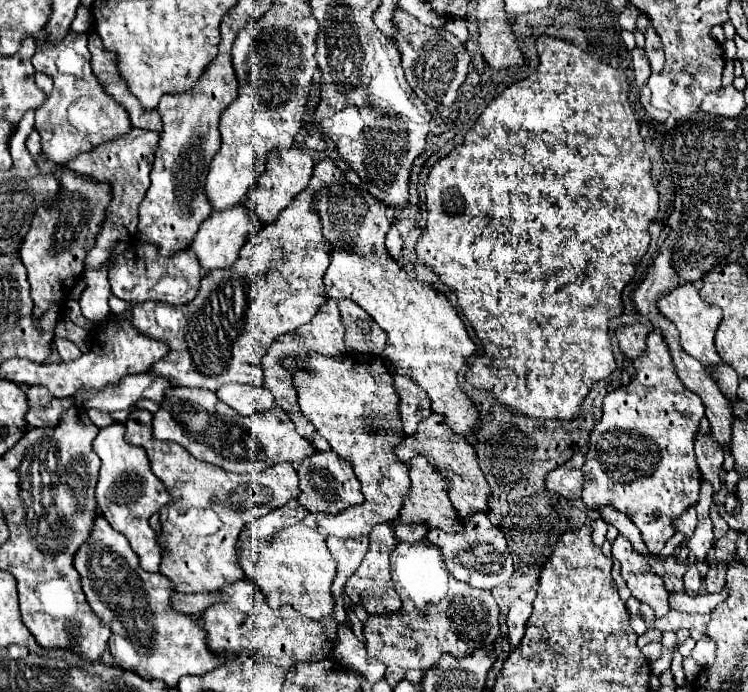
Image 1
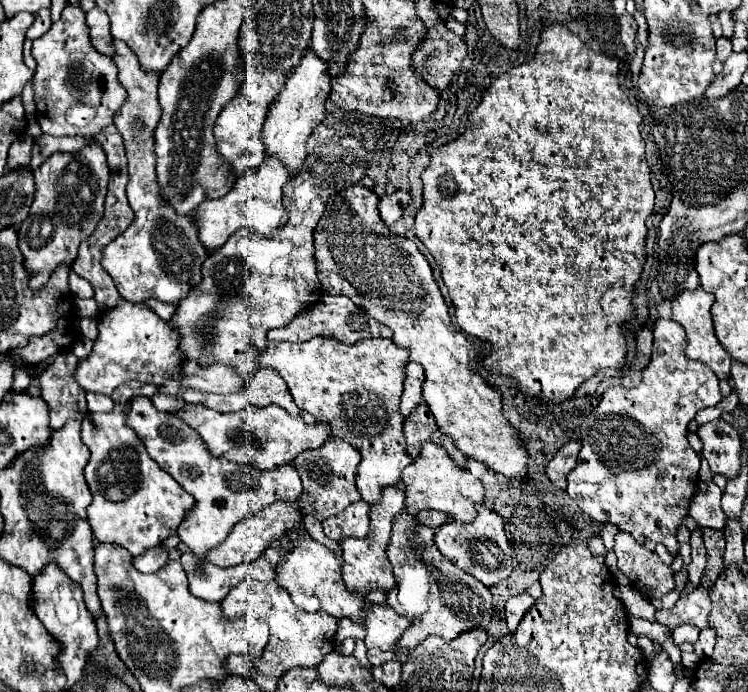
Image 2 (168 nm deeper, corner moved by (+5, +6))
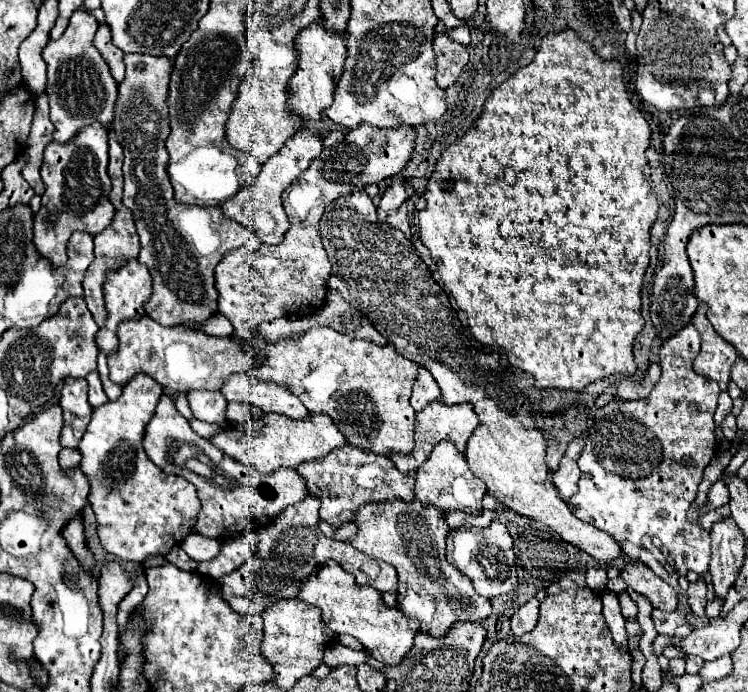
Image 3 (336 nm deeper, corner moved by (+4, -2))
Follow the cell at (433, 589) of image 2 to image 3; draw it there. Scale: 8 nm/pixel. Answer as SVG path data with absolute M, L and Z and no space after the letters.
M396 498L364 504L352 520L358 524L358 536L350 544L366 556L390 562L396 568L400 586L406 588L406 596L398 600L398 608L406 616L418 618L420 631L440 638L438 632L445 636L448 631L445 624L454 624L456 620L484 622L488 618L490 600L476 594L472 580L446 560L446 536L450 528L440 508L424 506L420 500L404 502Z

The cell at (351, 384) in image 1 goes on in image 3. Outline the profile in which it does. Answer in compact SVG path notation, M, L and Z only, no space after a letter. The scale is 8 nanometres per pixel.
M148 316L140 320L126 320L118 328L120 348L116 354L108 356L110 380L124 386L132 376L146 372L156 382L160 382L168 392L190 392L196 388L204 390L220 390L228 376L232 374L250 374L260 380L268 380L284 386L292 394L296 394L302 404L316 414L332 416L334 424L346 436L352 446L358 446L366 452L382 454L402 452L410 454L414 448L414 408L410 406L410 392L416 380L418 364L400 356L394 346L376 346L368 340L352 340L346 334L340 334L332 328L314 328L298 336L298 340L278 340L278 344L270 344L262 340L262 336L254 336L252 340L238 340L234 336L216 338L208 336L200 330L192 330L186 326L160 326Z

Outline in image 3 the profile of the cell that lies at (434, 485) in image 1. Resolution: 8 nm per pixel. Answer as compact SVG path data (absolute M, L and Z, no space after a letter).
M440 442L416 472L416 498L422 504L434 504L446 512L462 510L468 514L478 514L482 510L484 494L486 484L482 484L482 480L470 472L464 452L458 452L450 442Z

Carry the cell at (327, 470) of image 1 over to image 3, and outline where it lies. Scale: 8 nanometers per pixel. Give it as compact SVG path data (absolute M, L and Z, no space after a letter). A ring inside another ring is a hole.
M350 444L344 448L332 450L330 454L320 456L318 460L300 464L298 474L304 476L310 494L320 498L320 502L322 502L320 518L336 528L340 528L344 522L350 522L354 512L368 502L394 500L396 496L405 502L411 502L415 497L416 470L412 474L400 474L386 456L380 456L374 452L364 452ZM378 480L382 482L382 486L374 488L374 484Z

